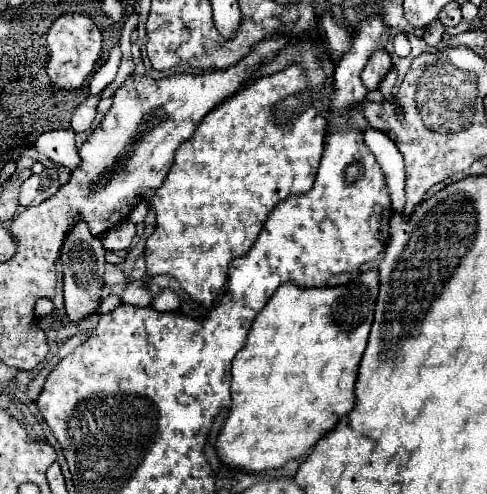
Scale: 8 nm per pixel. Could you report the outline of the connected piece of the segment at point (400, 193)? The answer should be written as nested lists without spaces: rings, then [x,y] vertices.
[[[369,127],[365,131],[365,143],[375,155],[377,163],[383,167],[391,191],[393,211],[403,213],[405,207],[405,171],[403,171],[403,155],[395,147],[395,143],[389,139],[387,133]]]

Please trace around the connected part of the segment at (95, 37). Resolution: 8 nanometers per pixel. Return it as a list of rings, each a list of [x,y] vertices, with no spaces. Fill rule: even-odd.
[[[67,13],[61,15],[47,31],[47,75],[49,81],[63,89],[63,91],[73,91],[85,85],[87,77],[93,73],[97,61],[101,59],[103,36],[97,29],[97,25],[87,17],[79,13]],[[87,39],[91,39],[93,45],[87,45]]]

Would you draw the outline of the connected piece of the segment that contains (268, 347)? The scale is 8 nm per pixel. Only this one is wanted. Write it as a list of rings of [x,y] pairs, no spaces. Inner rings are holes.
[[[379,269],[363,271],[347,285],[305,289],[289,281],[275,291],[263,311],[255,317],[245,347],[233,359],[233,405],[217,439],[217,455],[221,463],[241,467],[251,473],[277,469],[313,449],[315,443],[355,407],[357,369],[367,347],[377,293]]]

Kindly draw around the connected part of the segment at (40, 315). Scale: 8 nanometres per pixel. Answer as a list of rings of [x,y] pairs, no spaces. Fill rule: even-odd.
[[[41,299],[41,301],[37,303],[35,311],[37,311],[37,319],[41,321],[41,319],[45,319],[45,317],[51,317],[51,315],[53,315],[55,305],[53,305],[53,301],[49,301],[49,299]]]

